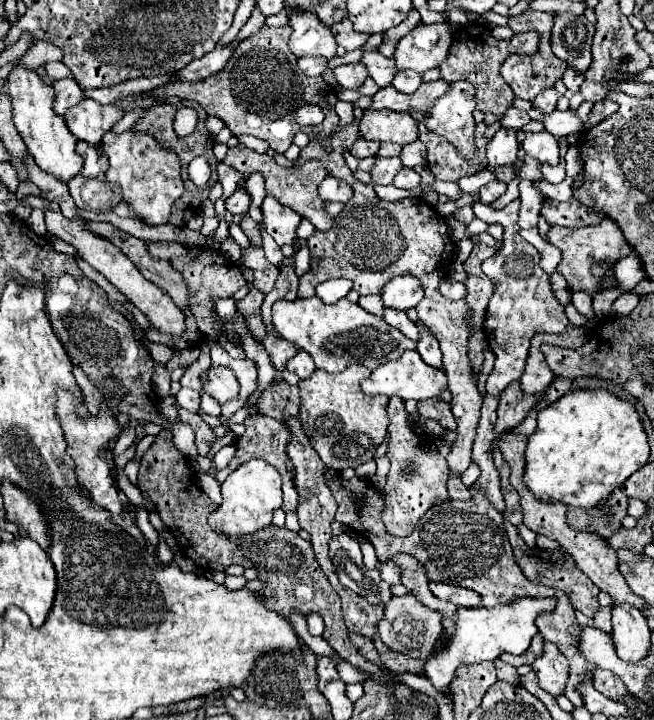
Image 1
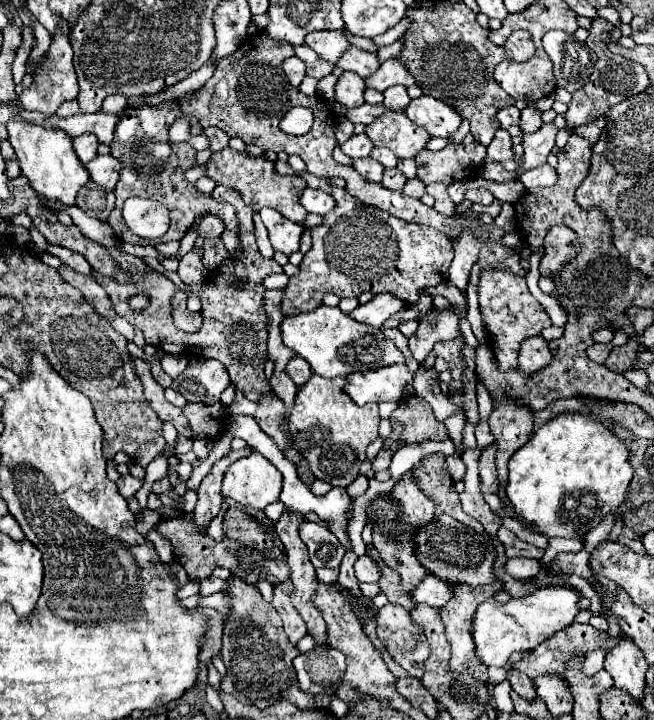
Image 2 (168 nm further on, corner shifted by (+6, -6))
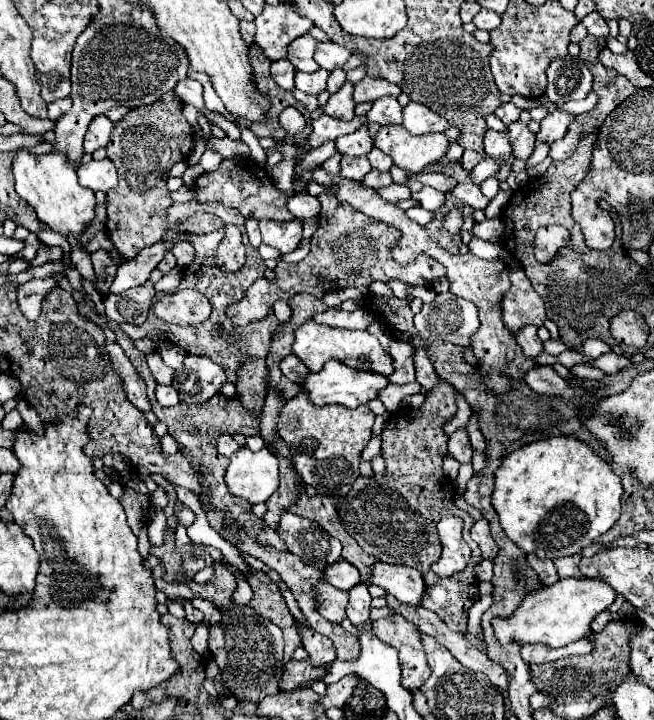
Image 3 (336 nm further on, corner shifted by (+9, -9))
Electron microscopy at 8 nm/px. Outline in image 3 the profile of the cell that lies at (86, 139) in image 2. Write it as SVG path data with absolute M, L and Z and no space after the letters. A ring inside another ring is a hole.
M107 116L93 118L93 122L89 124L89 130L85 134L85 144L83 144L85 146L85 152L91 154L93 150L107 146L111 130L113 130L113 122L109 122Z

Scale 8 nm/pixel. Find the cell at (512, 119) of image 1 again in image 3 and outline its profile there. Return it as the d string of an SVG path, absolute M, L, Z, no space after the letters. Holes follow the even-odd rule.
M507 102L507 104L501 104L501 106L495 110L495 114L503 120L503 124L505 124L505 126L509 126L509 124L513 124L513 122L517 122L517 120L519 120L521 110L519 110L515 104Z

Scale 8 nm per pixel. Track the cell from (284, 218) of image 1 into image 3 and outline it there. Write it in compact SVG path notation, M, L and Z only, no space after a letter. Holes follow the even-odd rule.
M261 220L259 230L263 236L263 242L267 246L277 248L281 254L293 252L301 242L301 230L303 224L299 220L291 222L273 222L273 220Z

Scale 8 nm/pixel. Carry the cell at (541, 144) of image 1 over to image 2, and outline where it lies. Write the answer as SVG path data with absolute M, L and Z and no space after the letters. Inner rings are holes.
M544 123L536 133L526 133L522 137L526 169L534 169L534 167L546 163L546 157L554 147L556 133L558 133L558 129L552 123Z

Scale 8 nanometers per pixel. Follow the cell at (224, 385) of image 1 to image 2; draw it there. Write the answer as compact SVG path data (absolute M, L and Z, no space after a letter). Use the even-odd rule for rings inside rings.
M216 359L186 367L174 381L172 387L184 395L188 401L198 401L204 405L214 405L220 401L222 391L230 387L230 377L224 365Z

